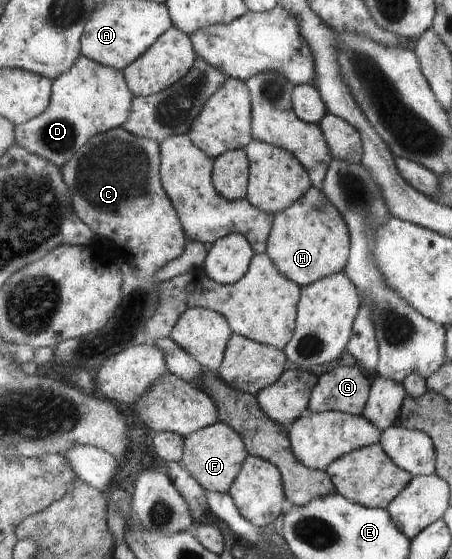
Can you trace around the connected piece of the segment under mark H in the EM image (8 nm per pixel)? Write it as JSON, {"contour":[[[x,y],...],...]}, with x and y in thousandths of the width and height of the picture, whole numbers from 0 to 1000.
{"contour":[[[692,335],[644,370],[606,385],[591,454],[613,481],[666,513],[763,485],[779,449],[779,420],[761,385],[710,335]]]}

